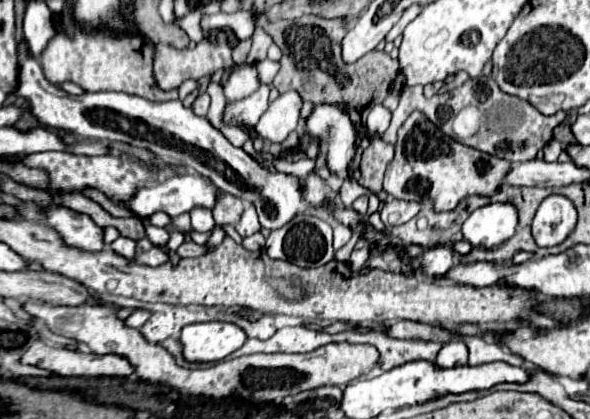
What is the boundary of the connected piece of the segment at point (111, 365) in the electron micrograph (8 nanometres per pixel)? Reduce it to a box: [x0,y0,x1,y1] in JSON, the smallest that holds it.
[22,340,134,378]

